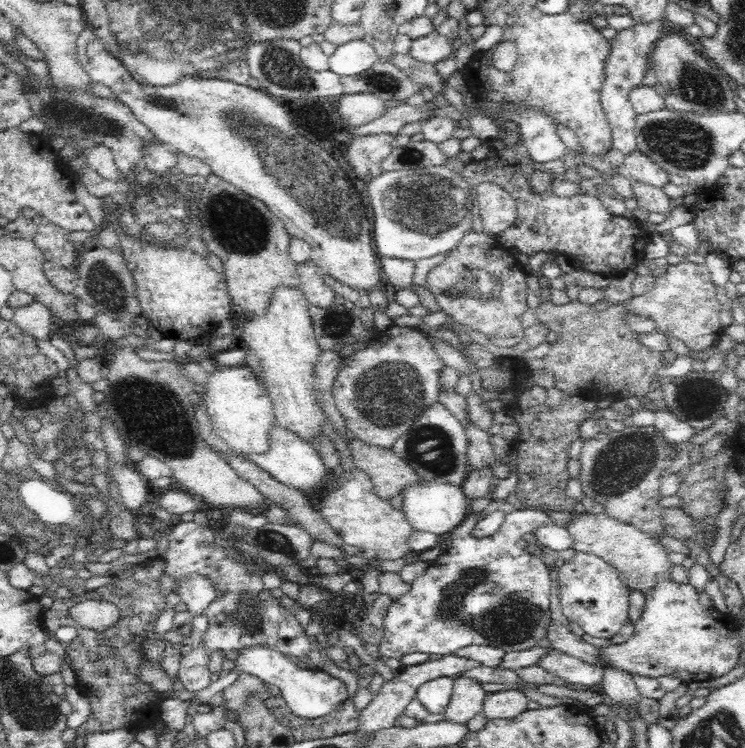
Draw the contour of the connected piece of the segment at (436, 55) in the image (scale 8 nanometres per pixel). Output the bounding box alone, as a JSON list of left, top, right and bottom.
[408,30,452,64]

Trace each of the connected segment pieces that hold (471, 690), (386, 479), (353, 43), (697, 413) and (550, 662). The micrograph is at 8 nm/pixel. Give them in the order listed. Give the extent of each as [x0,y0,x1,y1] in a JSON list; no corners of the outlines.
[[444,674,486,724],[347,438,420,500],[329,39,377,78],[663,372,728,430],[537,649,603,689]]

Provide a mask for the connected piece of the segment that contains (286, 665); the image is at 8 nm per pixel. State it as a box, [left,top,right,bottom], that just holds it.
[235,644,348,720]

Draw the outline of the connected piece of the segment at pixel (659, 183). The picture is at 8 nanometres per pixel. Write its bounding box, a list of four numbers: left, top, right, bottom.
[616,149,670,189]

